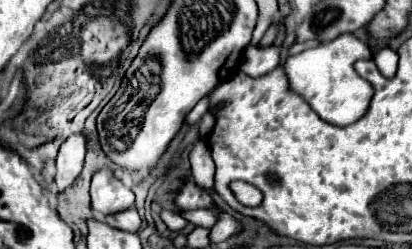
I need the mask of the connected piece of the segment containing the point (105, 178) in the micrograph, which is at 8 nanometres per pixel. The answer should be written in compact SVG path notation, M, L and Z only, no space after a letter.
M102 169L92 177L90 187L92 197L92 209L110 215L110 213L122 213L122 209L130 209L134 205L134 193L126 189L110 169Z

